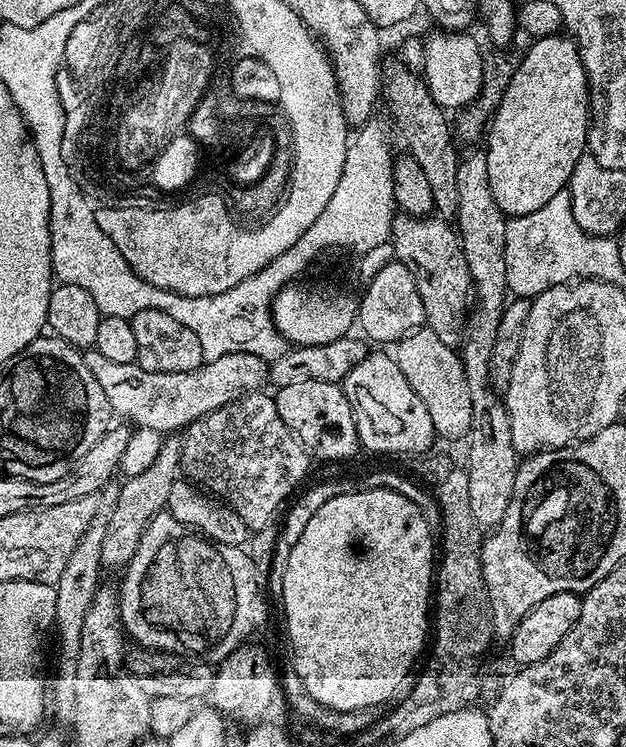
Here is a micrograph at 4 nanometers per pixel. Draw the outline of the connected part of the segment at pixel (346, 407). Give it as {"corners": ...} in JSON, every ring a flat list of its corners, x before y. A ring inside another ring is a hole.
{"corners":[[294,382,291,386,279,389,275,393,274,399,278,406,278,414,282,414,282,422,286,422,288,429,300,439,301,444,308,449,313,457,321,456,324,460,348,460,355,454,356,448,361,447,354,410,340,384]]}

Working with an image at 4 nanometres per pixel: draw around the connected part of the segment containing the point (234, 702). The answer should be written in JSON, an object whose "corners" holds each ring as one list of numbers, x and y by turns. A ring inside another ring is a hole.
{"corners":[[251,644,237,648,215,669,210,693,211,703,221,716,247,726,261,723,267,717,264,715,271,710,276,696,278,700,278,672,276,676,276,668,267,650]]}

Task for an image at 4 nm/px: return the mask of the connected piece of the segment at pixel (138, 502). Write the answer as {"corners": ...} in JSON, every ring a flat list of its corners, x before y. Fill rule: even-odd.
{"corners":[[168,434,164,436,162,450,158,450,158,458,144,473,129,476,123,482,118,498,118,510,111,511,111,522,106,530,106,535,102,538,102,560,101,567,105,570,114,570,127,567,137,552,146,525,163,511,169,500,170,489,181,473,182,439,179,435]]}

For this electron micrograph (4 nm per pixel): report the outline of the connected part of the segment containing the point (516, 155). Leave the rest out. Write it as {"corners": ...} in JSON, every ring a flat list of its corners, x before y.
{"corners":[[568,34,547,36,529,43,528,53,513,67,510,86,486,132,486,171,490,174,490,194,498,202,505,217,534,214,538,206,546,206,554,194,565,191,568,180,578,166,578,158,586,155,588,146,588,76,584,73,580,49]]}

